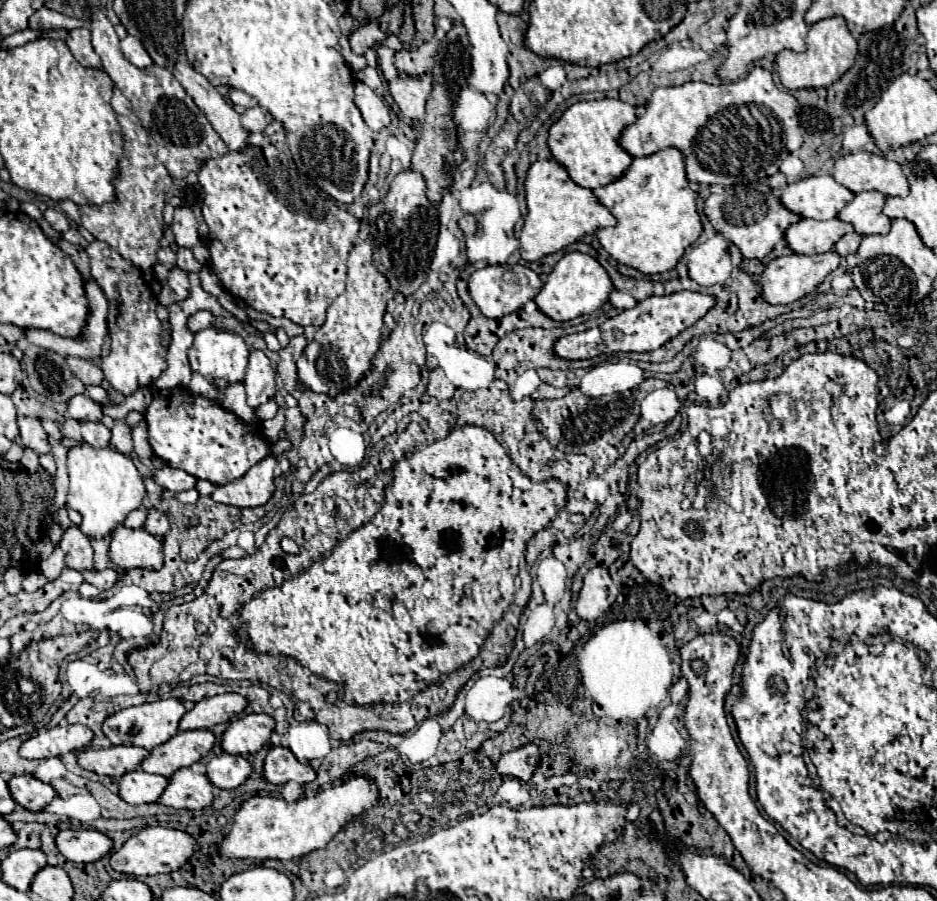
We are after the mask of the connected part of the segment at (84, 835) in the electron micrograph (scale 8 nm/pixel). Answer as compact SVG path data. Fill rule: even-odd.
M65 829L59 831L59 835L55 837L57 849L59 853L75 863L93 863L97 859L101 859L103 855L107 855L113 847L111 839L105 833L99 833L95 829Z

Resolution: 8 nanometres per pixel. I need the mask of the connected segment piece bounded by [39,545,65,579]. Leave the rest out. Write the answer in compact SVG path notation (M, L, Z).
M57 545L55 551L51 553L51 557L39 565L39 569L41 569L41 573L43 573L47 579L55 579L55 577L59 577L63 565L65 565L65 555L63 555L61 547Z

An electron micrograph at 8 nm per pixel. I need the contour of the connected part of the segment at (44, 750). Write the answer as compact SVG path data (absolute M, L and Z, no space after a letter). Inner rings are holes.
M57 725L53 729L41 731L35 737L29 737L21 743L21 757L25 759L47 759L61 757L69 751L79 751L91 745L91 731L83 725Z

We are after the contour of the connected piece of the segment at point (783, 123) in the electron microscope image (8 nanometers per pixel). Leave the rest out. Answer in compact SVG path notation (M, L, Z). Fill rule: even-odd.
M753 67L745 79L733 83L685 83L679 87L659 87L653 91L645 113L639 119L625 127L619 145L631 157L647 157L665 147L675 147L685 157L685 171L691 183L703 185L725 185L733 187L737 183L755 183L761 169L777 163L781 153L795 151L803 143L799 121L797 121L797 101L789 93L783 93L775 87L771 73L763 67Z

